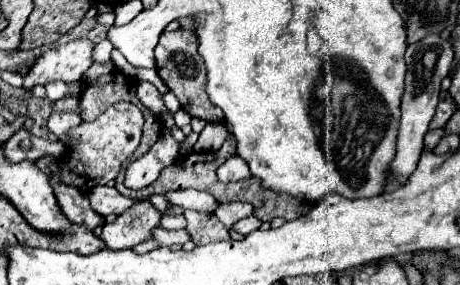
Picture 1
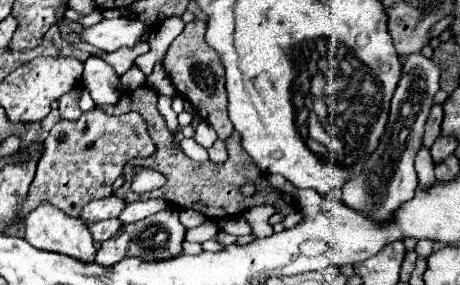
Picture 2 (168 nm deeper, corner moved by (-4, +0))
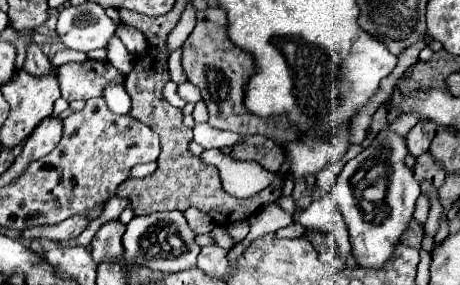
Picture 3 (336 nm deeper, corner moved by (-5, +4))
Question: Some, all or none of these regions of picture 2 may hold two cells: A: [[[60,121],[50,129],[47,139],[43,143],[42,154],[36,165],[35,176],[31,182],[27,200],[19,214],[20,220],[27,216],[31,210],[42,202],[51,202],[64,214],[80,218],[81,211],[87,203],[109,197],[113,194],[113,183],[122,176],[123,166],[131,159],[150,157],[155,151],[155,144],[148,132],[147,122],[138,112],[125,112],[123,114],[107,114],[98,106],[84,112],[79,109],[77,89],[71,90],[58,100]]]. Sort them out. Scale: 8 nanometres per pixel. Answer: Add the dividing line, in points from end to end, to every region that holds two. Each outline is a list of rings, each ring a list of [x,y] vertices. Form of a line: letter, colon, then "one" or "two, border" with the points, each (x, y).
A: two, border (83, 111), (78, 119), (60, 120)

